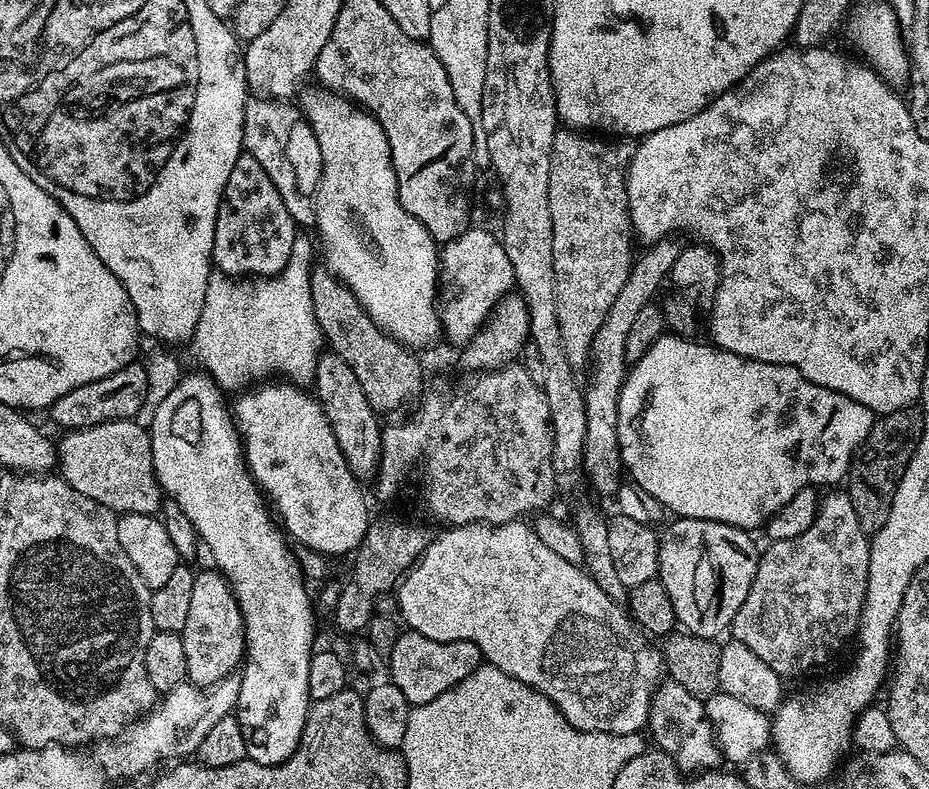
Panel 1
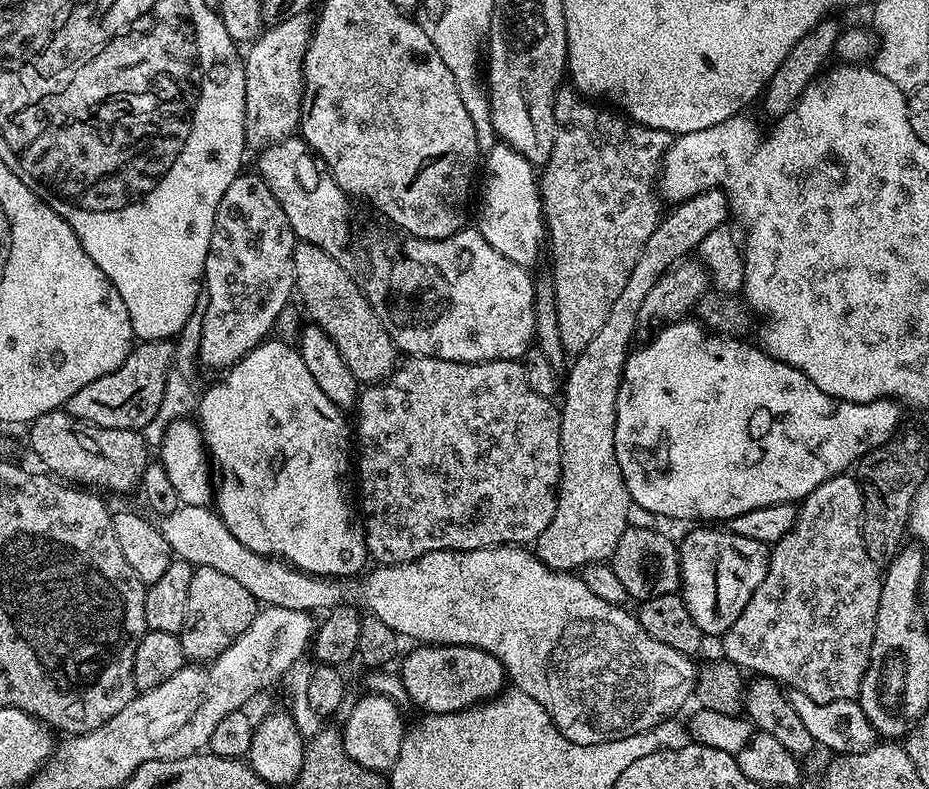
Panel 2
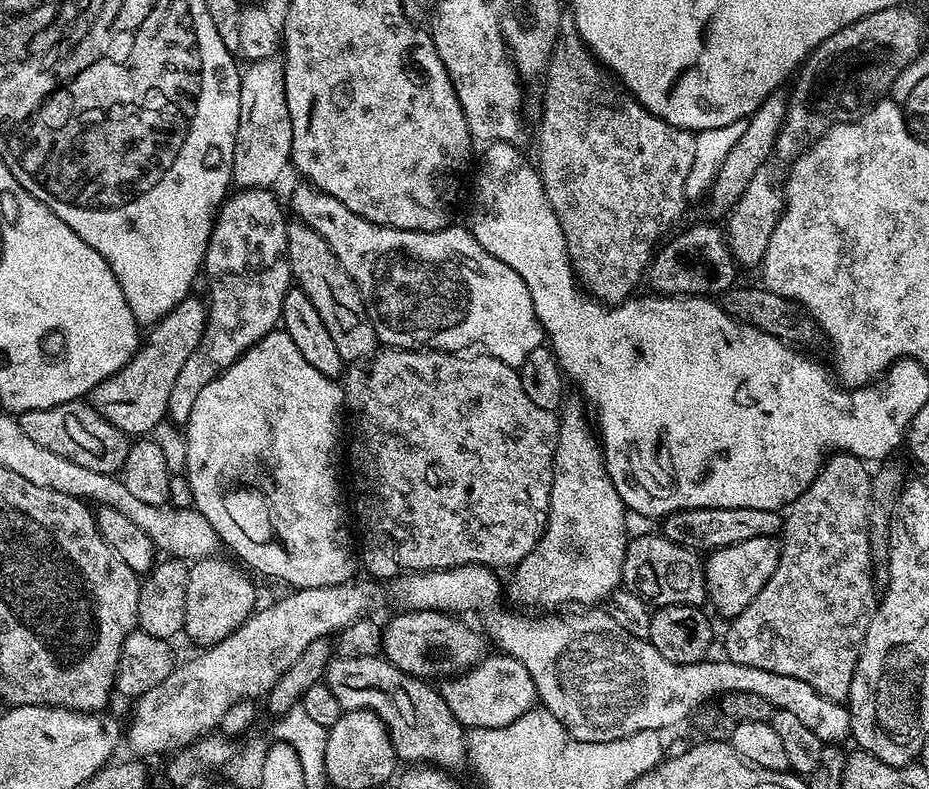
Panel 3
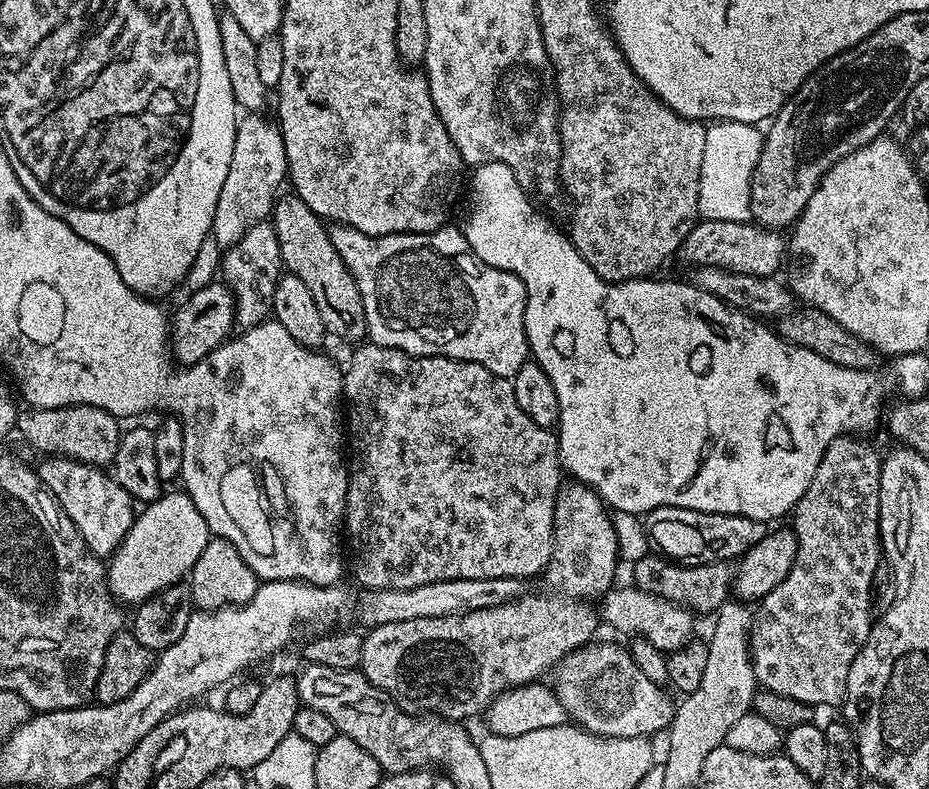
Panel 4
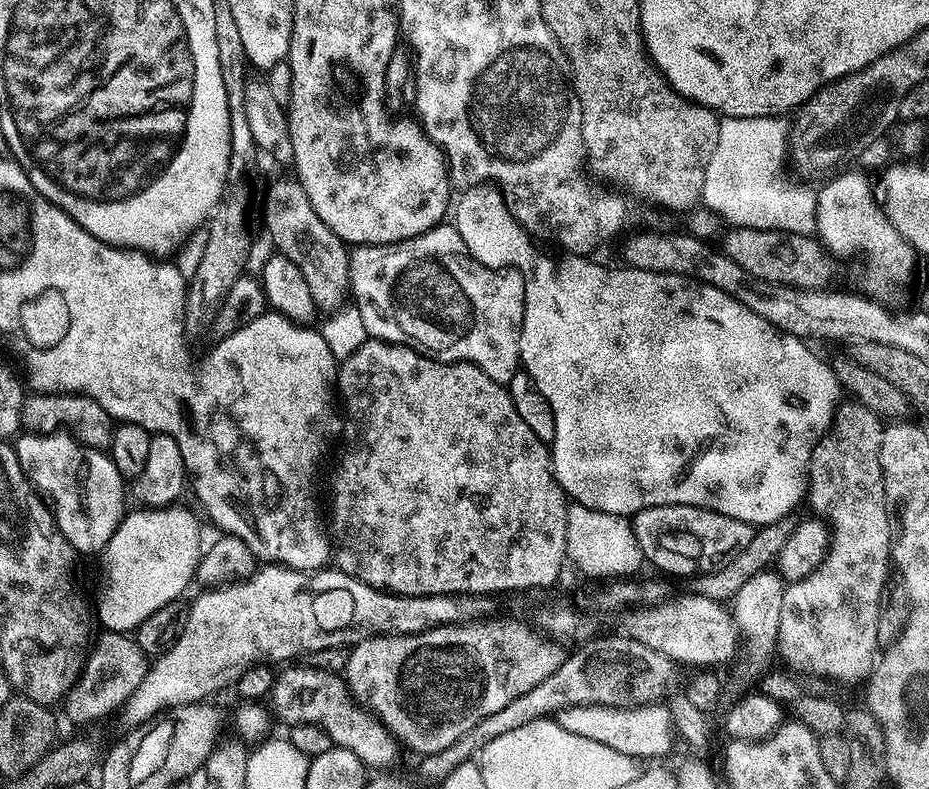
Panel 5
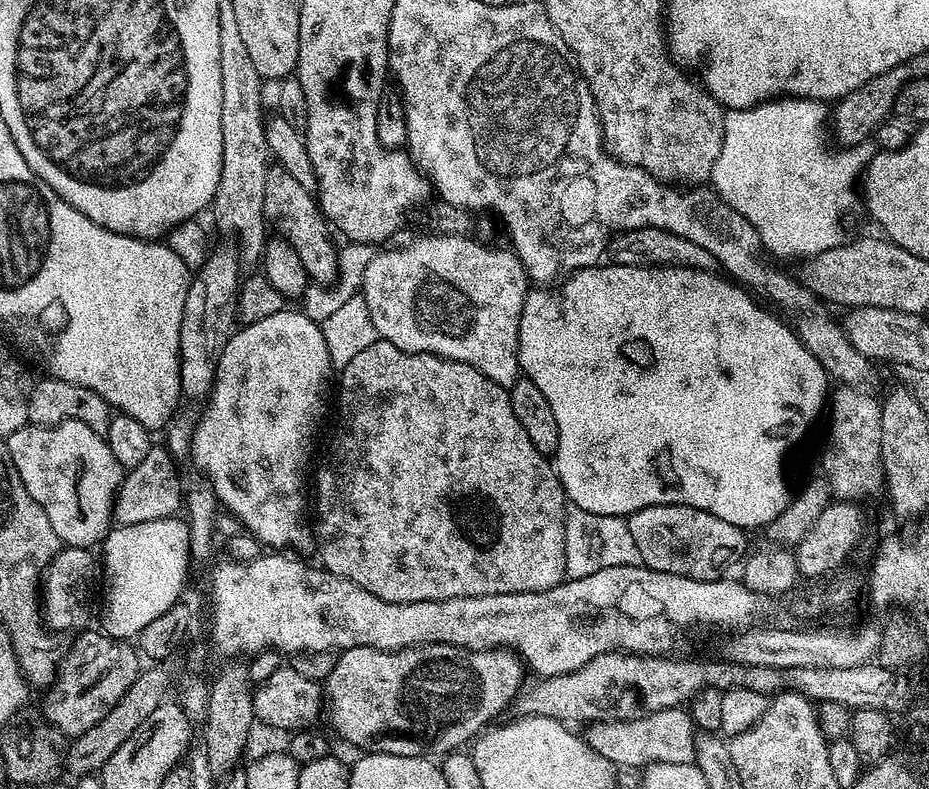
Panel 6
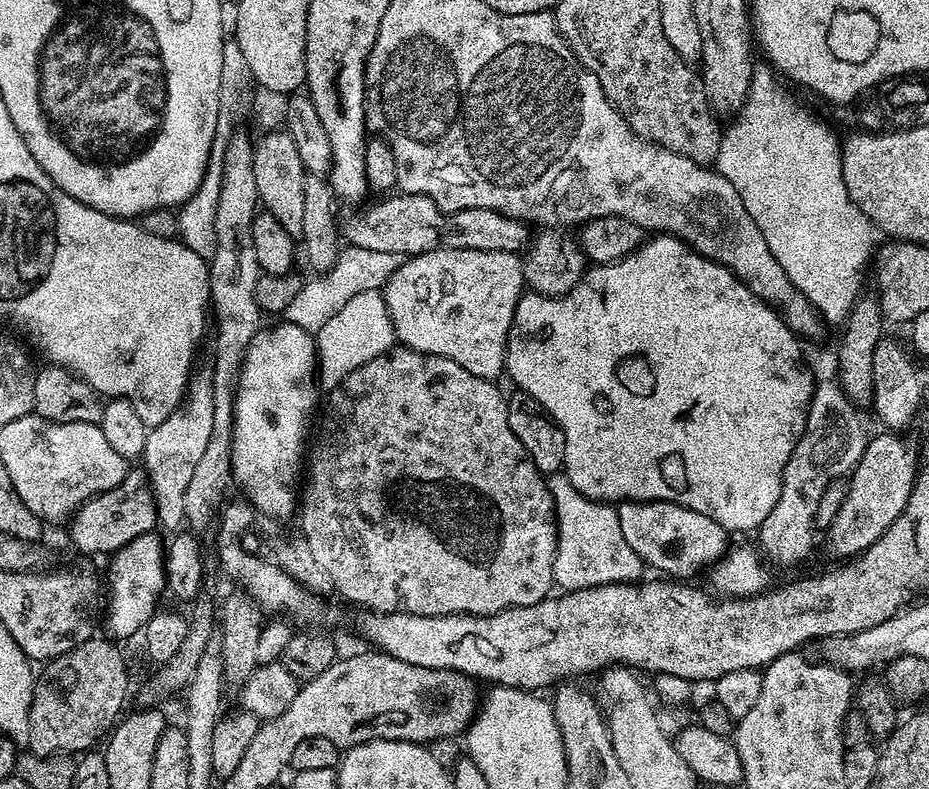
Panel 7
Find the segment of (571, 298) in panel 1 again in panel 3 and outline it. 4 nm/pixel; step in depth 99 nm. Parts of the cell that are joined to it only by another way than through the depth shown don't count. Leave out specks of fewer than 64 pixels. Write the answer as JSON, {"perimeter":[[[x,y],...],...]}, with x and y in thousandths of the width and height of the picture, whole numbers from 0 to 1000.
{"perimeter":[[[607,18],[603,22],[603,42],[596,53],[596,63],[590,80],[590,89],[583,98],[584,106],[586,143],[581,147],[581,208],[579,203],[581,229],[588,241],[588,251],[603,283],[603,297],[607,300],[608,312],[611,313],[611,326],[616,328],[616,343],[619,345],[624,364],[638,380],[644,380],[647,385],[656,388],[667,385],[686,369],[684,365],[688,362],[689,355],[691,360],[698,337],[702,333],[704,316],[712,308],[713,300],[716,298],[714,294],[736,269],[736,259],[738,260],[736,232],[738,231],[738,221],[743,221],[743,210],[747,210],[747,180],[749,174],[736,162],[726,160],[722,155],[700,144],[696,134],[688,132],[680,123],[679,117],[666,101],[657,95],[656,87],[651,86],[626,53],[626,48],[620,41],[615,19]]]}

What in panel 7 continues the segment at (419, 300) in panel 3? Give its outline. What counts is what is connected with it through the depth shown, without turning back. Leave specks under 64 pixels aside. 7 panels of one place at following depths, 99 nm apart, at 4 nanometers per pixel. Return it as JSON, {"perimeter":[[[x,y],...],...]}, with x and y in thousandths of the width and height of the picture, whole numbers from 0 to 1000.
{"perimeter":[[[473,314],[456,319],[453,324],[438,326],[431,341],[413,359],[411,374],[426,420],[426,430],[434,440],[479,451],[506,469],[506,474],[533,483],[534,475],[544,470],[543,447],[547,445],[551,404],[565,365],[564,336],[554,319]]]}

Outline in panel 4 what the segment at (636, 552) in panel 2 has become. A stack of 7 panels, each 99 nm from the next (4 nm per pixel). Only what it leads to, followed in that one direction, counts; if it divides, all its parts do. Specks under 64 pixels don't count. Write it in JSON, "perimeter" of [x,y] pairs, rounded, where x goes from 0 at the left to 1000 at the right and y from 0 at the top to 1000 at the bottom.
{"perimeter":[[[709,702],[692,705],[679,716],[679,739],[693,750],[704,753],[708,758],[717,758],[721,763],[732,766],[746,777],[762,776],[770,778],[781,763],[786,753],[786,736],[789,721],[783,714],[773,715],[730,715]]]}

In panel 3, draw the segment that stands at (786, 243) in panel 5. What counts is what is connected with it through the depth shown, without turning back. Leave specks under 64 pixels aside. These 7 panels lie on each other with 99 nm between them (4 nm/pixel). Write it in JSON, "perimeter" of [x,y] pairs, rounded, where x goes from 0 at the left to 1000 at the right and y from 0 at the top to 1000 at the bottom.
{"perimeter":[[[758,283],[762,284],[749,284],[730,295],[724,304],[716,303],[705,316],[695,346],[696,359],[702,359],[703,371],[712,375],[762,375],[778,373],[793,359],[794,336],[784,316],[780,295],[766,285],[770,283]]]}

